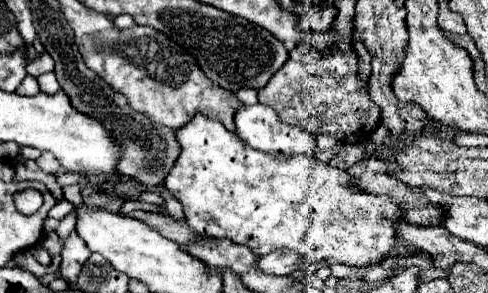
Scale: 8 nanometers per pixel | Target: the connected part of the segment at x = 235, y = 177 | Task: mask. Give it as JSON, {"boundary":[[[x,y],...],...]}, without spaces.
{"boundary":[[[196,112],[188,124],[174,130],[174,136],[180,144],[180,156],[178,156],[176,164],[172,166],[172,170],[168,172],[164,186],[172,192],[172,196],[176,200],[182,202],[186,222],[190,224],[190,228],[194,228],[194,232],[198,232],[202,236],[210,236],[210,238],[228,238],[234,244],[242,244],[242,246],[252,248],[252,252],[258,252],[258,256],[264,256],[276,248],[292,248],[302,256],[302,268],[300,270],[314,270],[314,268],[332,266],[332,264],[366,266],[366,264],[374,264],[374,262],[382,260],[392,250],[392,246],[396,242],[396,232],[394,232],[392,222],[394,222],[394,218],[402,218],[402,212],[398,212],[398,202],[386,200],[386,196],[374,196],[374,194],[358,192],[356,188],[350,186],[350,176],[346,176],[346,170],[340,170],[340,168],[334,168],[326,162],[320,162],[314,156],[282,156],[282,154],[272,156],[272,154],[266,154],[262,150],[256,150],[256,148],[248,146],[236,132],[226,130],[218,120],[214,120],[202,112]]]}

